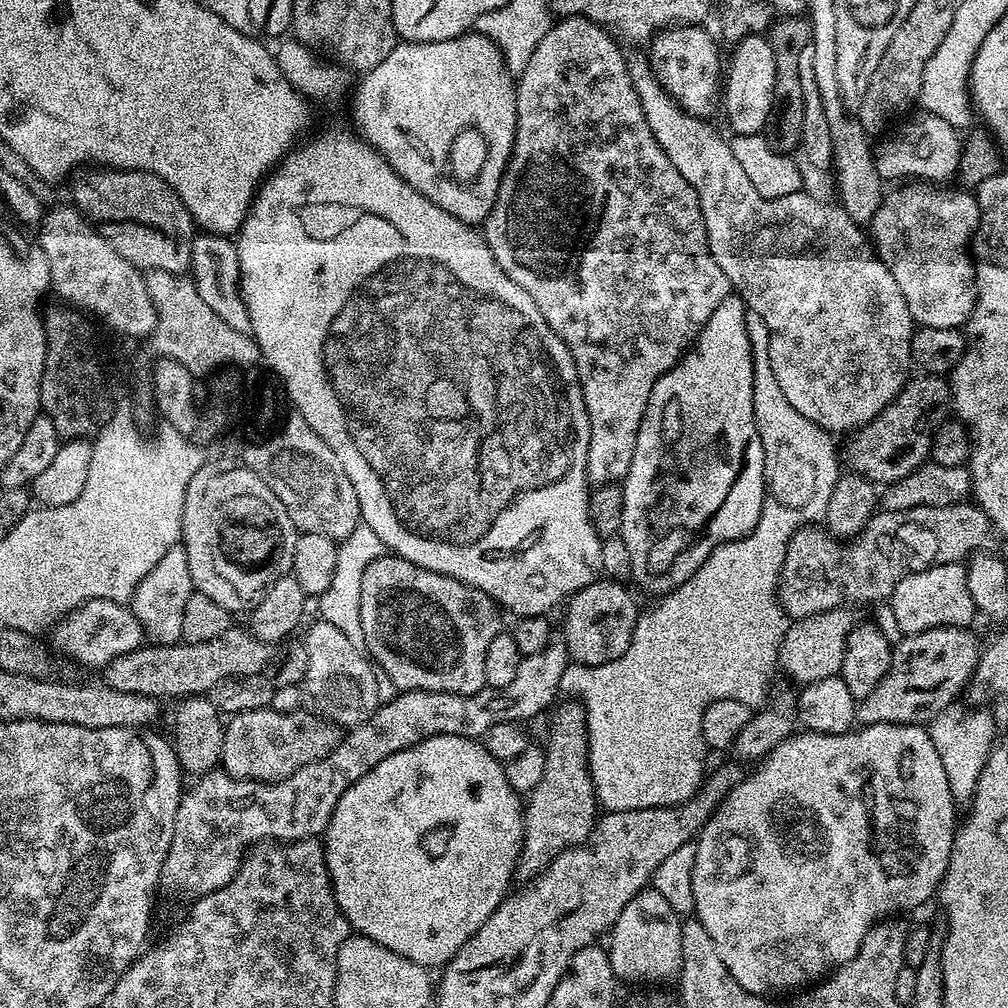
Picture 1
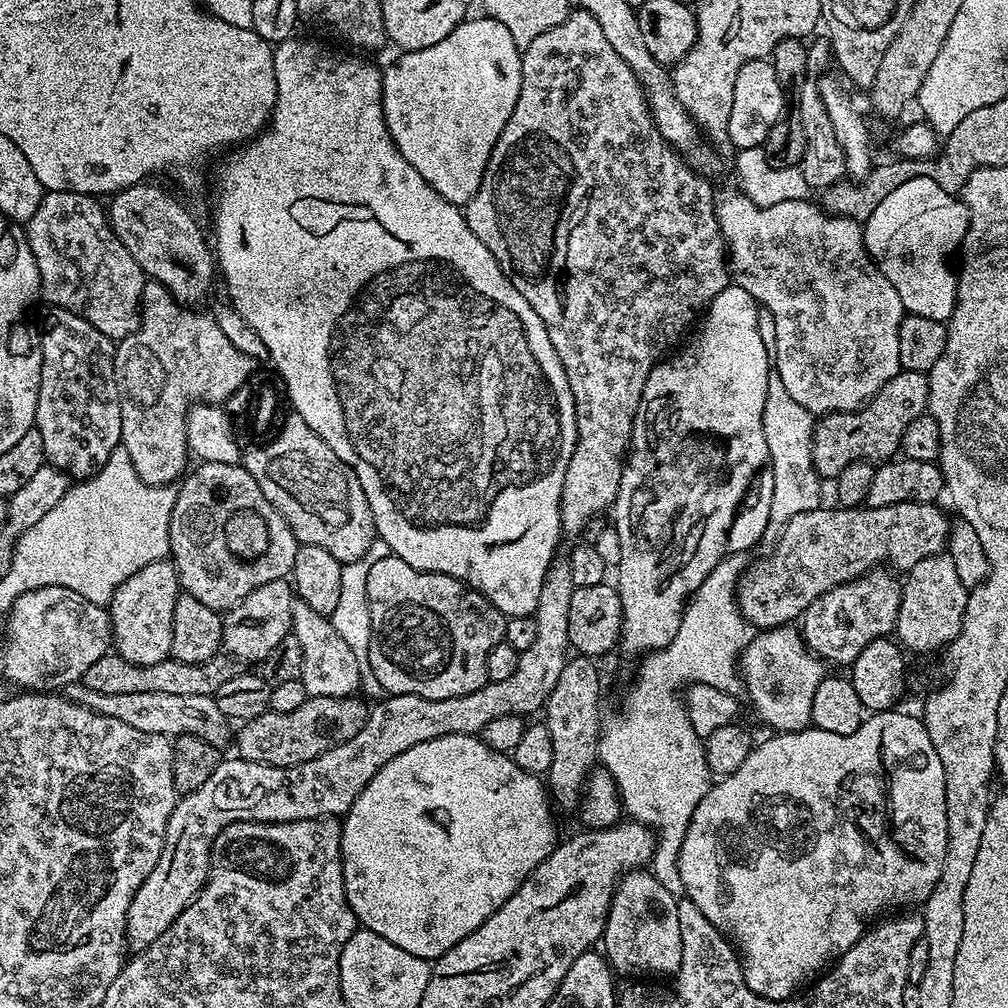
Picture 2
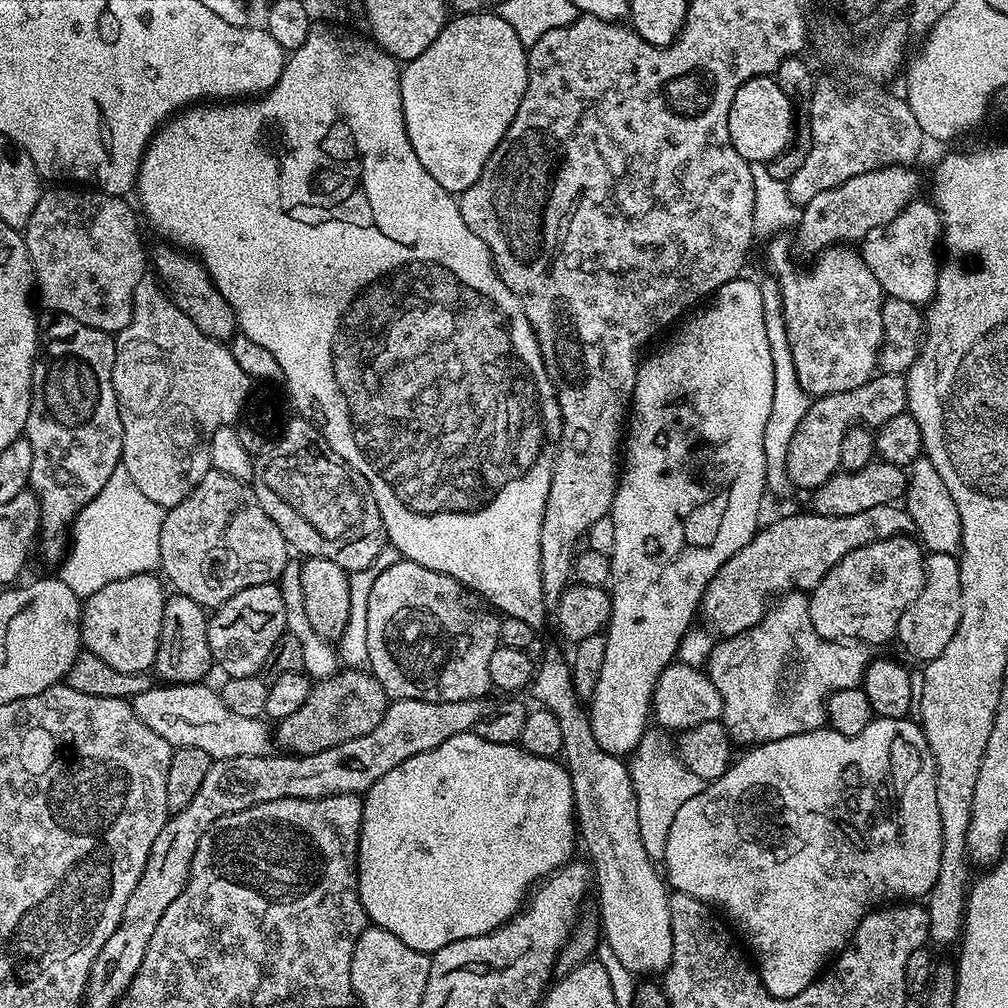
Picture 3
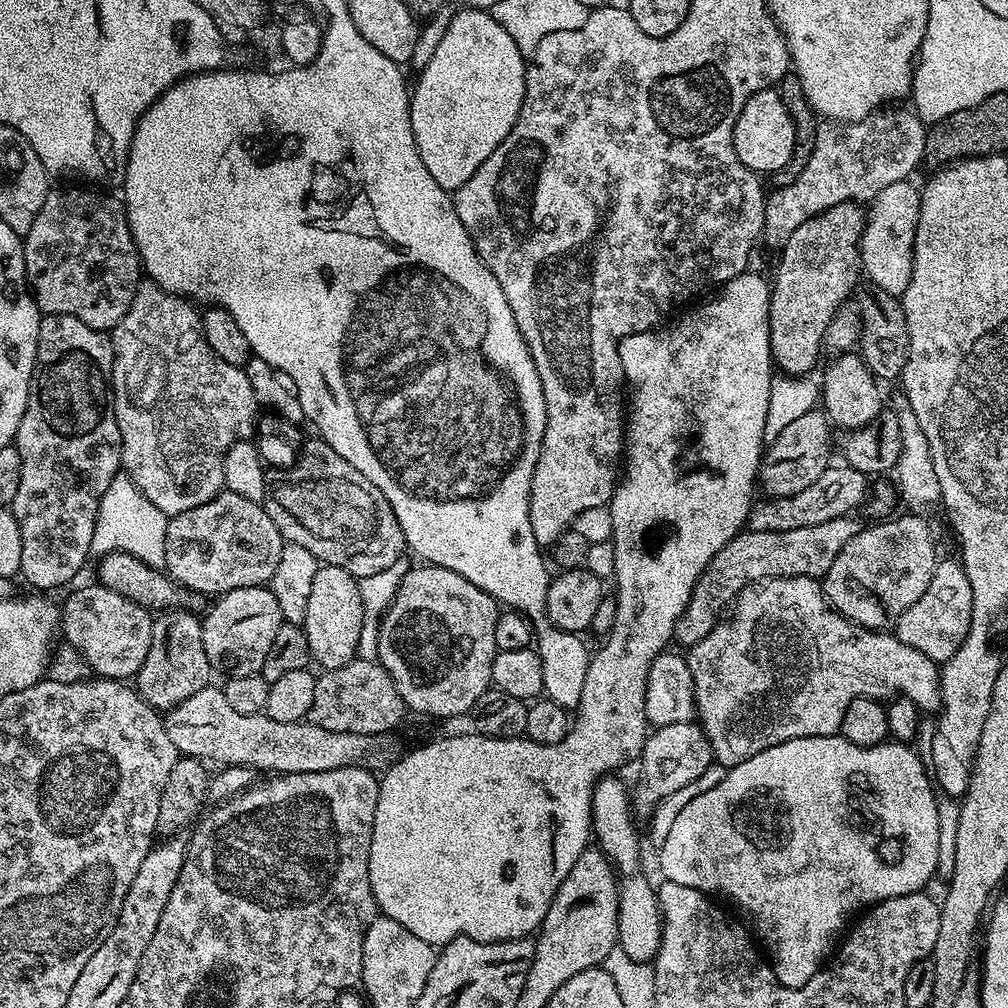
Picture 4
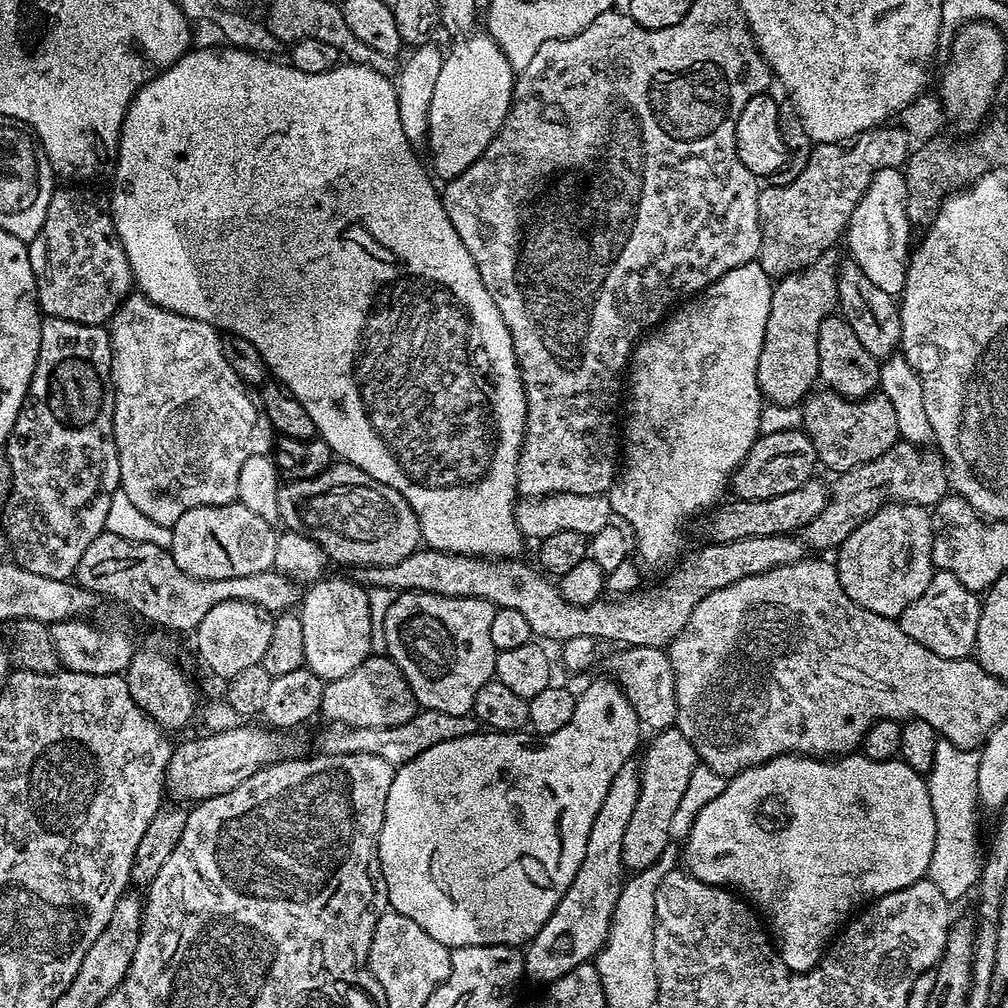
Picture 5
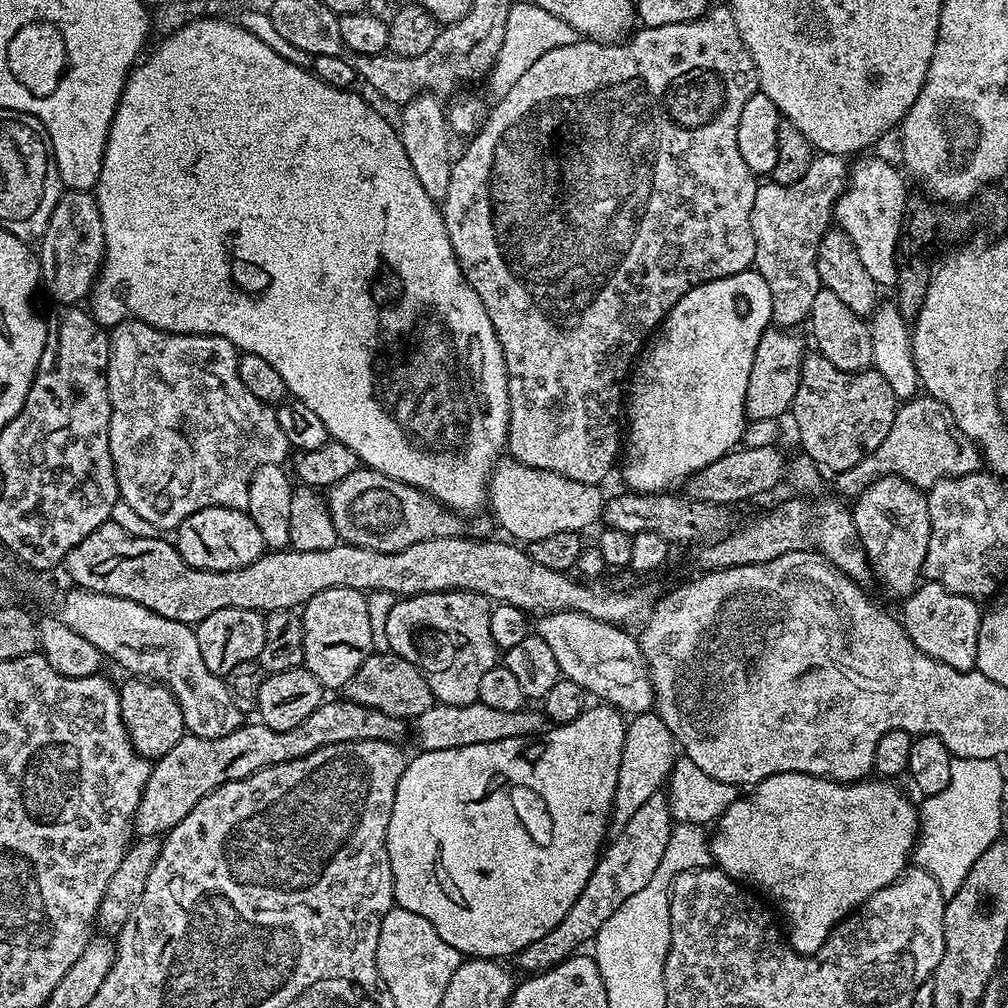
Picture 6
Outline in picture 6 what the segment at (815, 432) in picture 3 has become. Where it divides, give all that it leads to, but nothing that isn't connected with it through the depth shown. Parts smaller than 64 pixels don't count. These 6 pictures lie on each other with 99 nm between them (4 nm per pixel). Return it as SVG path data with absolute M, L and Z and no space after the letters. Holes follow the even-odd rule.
M776 446L737 447L722 458L710 462L710 466L689 476L686 481L686 495L691 500L729 506L737 506L736 504L742 503L743 500L752 500L755 496L770 491L783 476L785 479L786 464L784 468L784 456L778 449L779 447Z

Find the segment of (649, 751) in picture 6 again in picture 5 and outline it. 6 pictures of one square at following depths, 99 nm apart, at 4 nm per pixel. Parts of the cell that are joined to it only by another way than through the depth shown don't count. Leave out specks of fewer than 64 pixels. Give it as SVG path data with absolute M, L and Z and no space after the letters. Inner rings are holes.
M626 763L618 774L614 774L614 782L610 782L610 790L606 790L606 798L594 817L594 826L590 826L586 854L582 857L582 866L578 866L578 874L574 874L574 882L570 882L566 894L562 894L562 902L554 906L554 914L550 914L542 930L538 930L536 937L529 940L523 949L527 983L539 986L553 984L562 978L562 974L570 974L570 970L595 961L604 949L618 894L626 876L622 837L634 814L639 793L640 769L635 763Z

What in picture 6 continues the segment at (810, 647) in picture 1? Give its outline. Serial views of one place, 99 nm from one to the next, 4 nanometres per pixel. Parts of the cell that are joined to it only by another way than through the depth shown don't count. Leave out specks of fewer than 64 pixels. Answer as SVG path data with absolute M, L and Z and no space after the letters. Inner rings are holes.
M880 476L865 492L855 497L850 511L852 521L858 530L858 538L862 542L864 552L868 556L868 566L873 577L884 583L884 588L892 596L908 597L916 591L922 580L926 550L930 546L930 510L927 495L921 489L915 488L901 476Z

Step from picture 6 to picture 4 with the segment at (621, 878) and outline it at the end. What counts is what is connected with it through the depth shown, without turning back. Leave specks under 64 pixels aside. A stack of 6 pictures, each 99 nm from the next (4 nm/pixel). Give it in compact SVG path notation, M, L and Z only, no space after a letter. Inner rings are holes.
M674 722L670 726L653 727L648 741L638 757L640 781L631 793L631 806L637 817L651 817L652 813L670 794L690 786L713 767L712 747L703 728L696 722Z

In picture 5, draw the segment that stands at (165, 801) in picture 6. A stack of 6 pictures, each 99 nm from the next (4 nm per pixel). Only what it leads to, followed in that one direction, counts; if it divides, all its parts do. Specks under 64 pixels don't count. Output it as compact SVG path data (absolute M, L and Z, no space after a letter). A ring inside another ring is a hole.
M237 726L222 732L208 732L197 740L177 743L164 775L167 795L173 796L176 802L209 800L218 794L226 794L226 790L234 790L234 786L246 782L250 774L258 774L258 770L278 764L295 753L292 752L296 748L296 740L292 737L295 735L284 730L264 728Z

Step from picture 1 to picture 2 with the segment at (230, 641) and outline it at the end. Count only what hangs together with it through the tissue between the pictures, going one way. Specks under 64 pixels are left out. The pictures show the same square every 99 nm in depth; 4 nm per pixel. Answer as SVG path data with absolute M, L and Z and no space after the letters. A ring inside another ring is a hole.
M109 654L98 658L98 662L86 670L82 682L90 690L98 690L98 694L194 694L215 697L218 686L230 682L230 678L240 675L241 671L241 661L227 654L217 654L201 664L169 658L154 662L154 666L138 666L134 662L126 662L126 658Z

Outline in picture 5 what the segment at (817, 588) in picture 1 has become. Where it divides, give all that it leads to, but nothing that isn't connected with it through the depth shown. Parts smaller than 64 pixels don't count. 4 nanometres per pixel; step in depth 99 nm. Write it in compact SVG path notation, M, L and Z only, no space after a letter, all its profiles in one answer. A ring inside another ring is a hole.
M792 534L738 538L738 542L705 542L701 548L694 549L686 556L656 589L645 587L629 592L627 596L601 598L586 606L566 602L559 587L543 571L523 564L523 559L460 556L456 552L440 552L427 546L417 548L394 566L357 567L354 579L357 584L368 588L392 588L397 594L433 592L443 596L473 596L479 600L489 600L496 608L519 610L526 622L530 622L533 637L544 642L563 642L586 636L592 642L613 640L616 646L667 649L676 635L688 625L690 614L694 614L702 598L747 576L805 559L806 545L803 539Z

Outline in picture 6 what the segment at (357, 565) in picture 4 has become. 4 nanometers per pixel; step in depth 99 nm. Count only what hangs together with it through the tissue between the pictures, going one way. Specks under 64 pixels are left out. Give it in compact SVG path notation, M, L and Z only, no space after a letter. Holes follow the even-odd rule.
M363 466L328 488L326 503L337 537L345 544L370 550L397 552L406 550L406 546L414 546L414 542L426 542L439 536L459 536L465 531L460 521L463 519L429 492Z

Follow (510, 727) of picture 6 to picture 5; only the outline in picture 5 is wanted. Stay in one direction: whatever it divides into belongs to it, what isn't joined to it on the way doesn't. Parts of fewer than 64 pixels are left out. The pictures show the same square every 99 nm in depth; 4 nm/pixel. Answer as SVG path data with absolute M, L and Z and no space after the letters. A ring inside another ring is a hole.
M420 710L410 722L402 722L402 726L386 726L385 728L349 728L332 726L320 736L319 751L325 756L345 756L346 754L370 754L384 758L394 766L399 766L418 758L422 750L430 750L430 746L438 746L438 742L450 742L454 738L469 736L478 731L478 721L469 714L442 714L438 710Z

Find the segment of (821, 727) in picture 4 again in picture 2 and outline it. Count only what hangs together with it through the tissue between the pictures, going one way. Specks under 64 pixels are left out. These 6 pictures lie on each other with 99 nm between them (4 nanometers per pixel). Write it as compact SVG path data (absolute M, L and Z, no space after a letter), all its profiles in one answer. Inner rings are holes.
M799 627L757 631L740 653L738 667L743 691L746 696L748 692L749 702L772 727L773 733L800 732L811 725L810 706L814 706L814 690L818 690L818 682L825 678L826 664L805 646Z

